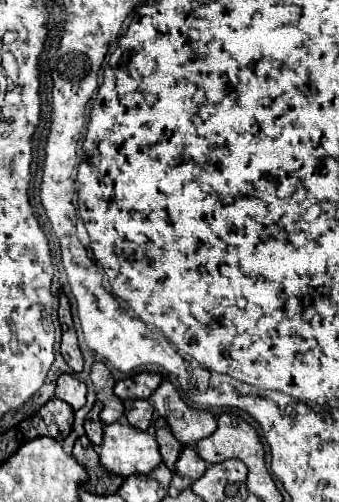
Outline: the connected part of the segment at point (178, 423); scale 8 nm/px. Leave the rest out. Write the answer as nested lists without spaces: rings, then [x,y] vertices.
[[[163,380],[153,392],[151,404],[157,414],[169,422],[175,438],[179,438],[183,444],[207,438],[217,428],[215,416],[209,410],[197,410],[189,406],[169,380]]]

